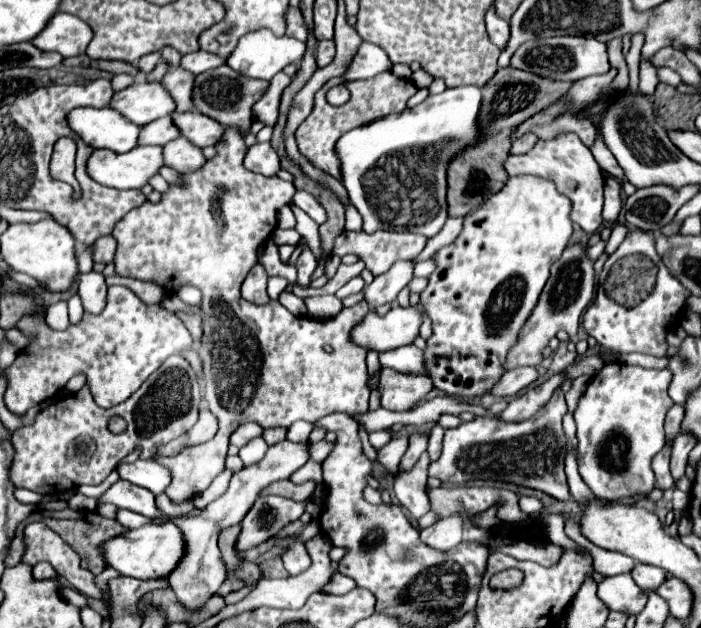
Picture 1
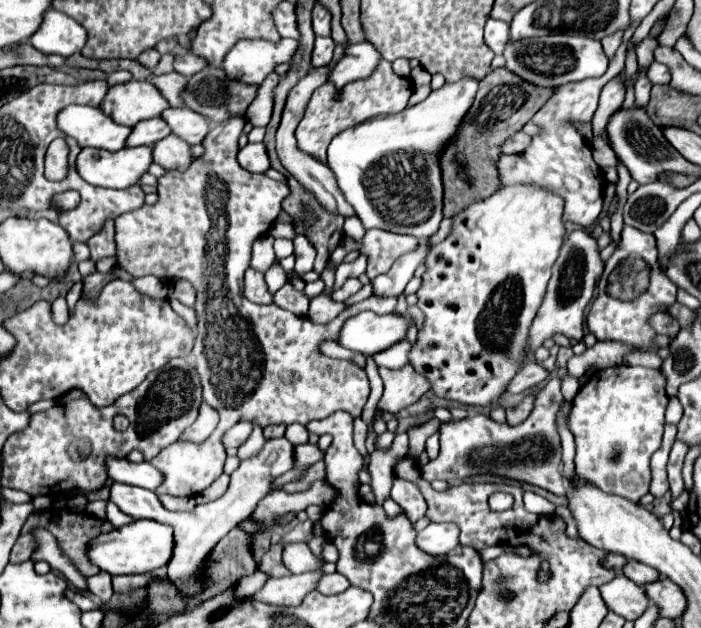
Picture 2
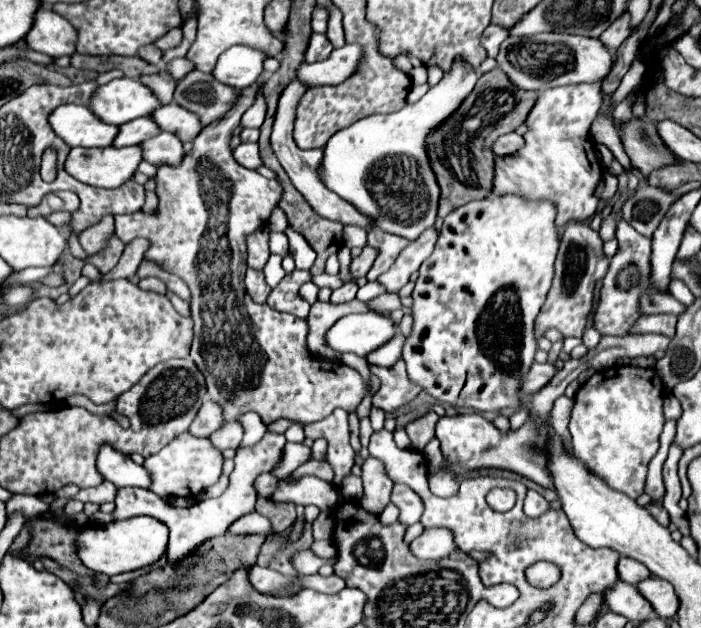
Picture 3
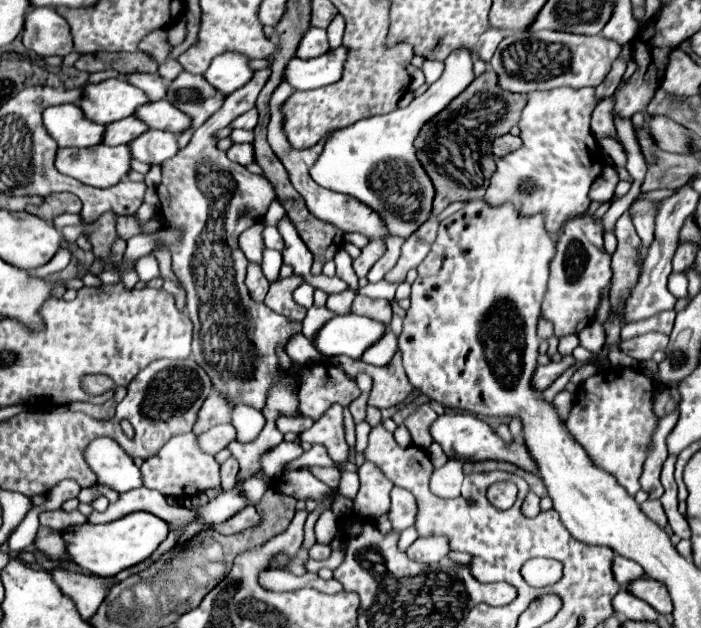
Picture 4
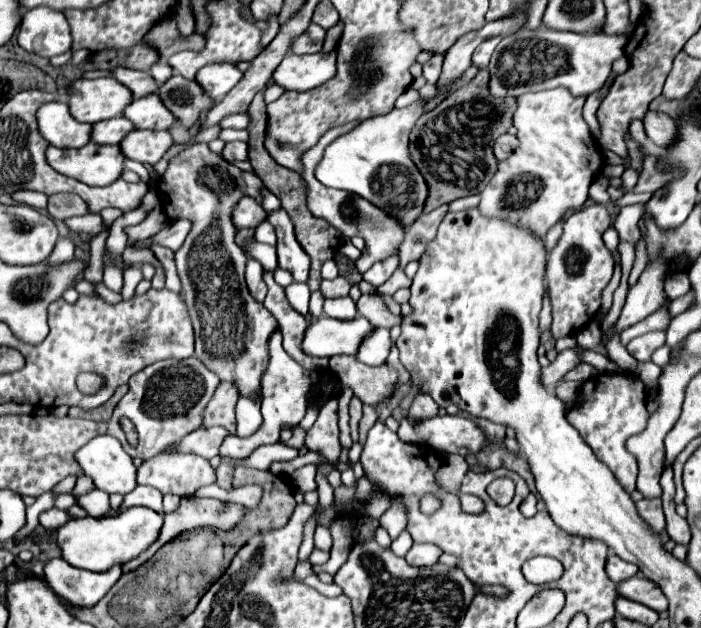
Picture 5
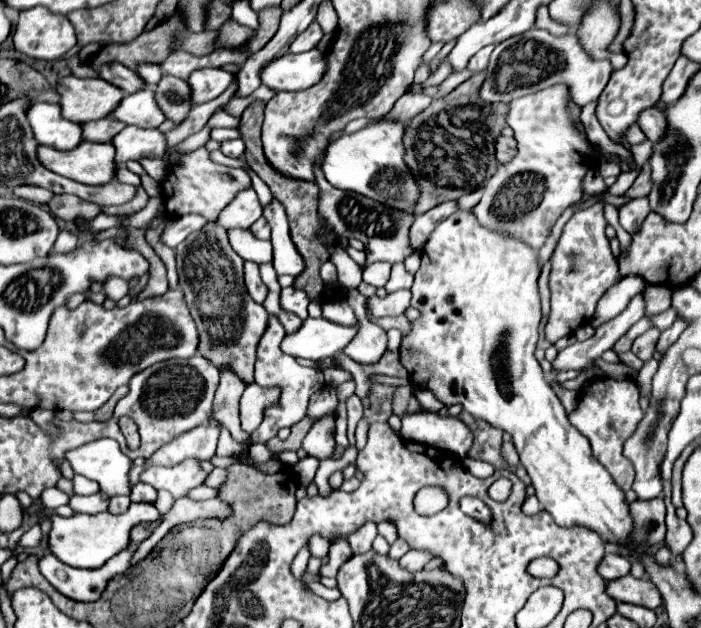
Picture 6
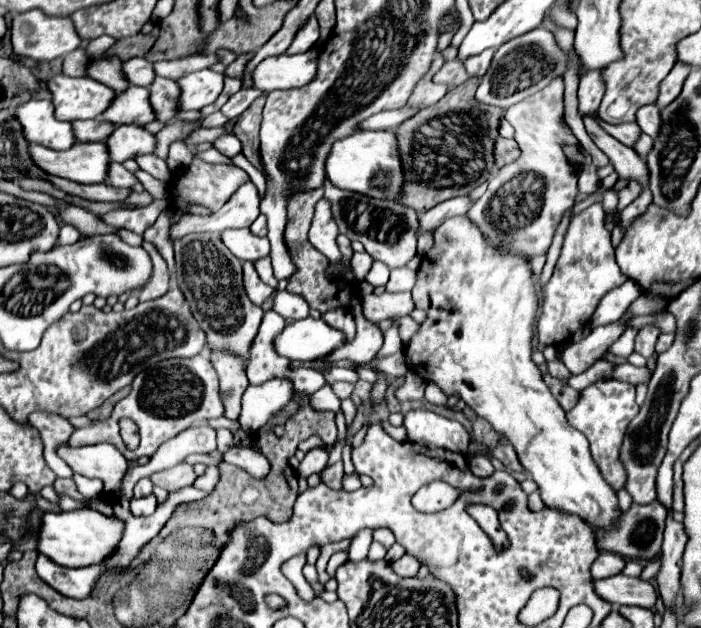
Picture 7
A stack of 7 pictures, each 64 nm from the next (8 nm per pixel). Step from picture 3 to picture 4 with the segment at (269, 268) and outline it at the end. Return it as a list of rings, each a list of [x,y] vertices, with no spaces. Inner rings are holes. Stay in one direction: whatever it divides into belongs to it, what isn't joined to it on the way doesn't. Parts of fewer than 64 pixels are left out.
[[[264,248],[262,250],[262,268],[264,268],[264,276],[274,282],[278,278],[278,270],[282,266],[282,256],[278,250],[270,250],[270,248]]]

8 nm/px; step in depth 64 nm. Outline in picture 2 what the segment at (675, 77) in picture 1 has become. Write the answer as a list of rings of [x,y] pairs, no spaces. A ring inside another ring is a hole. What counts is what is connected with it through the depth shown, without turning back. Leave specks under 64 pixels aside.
[[[656,61],[650,65],[647,76],[653,84],[669,84],[671,80],[668,68]]]

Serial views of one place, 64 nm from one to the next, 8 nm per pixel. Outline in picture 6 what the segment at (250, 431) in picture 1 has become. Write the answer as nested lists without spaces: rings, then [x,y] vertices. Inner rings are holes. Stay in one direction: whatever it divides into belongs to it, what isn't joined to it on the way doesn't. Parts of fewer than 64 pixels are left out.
[[[198,426],[192,428],[188,432],[184,432],[182,436],[174,438],[172,442],[164,444],[160,450],[156,450],[144,466],[132,466],[130,470],[130,486],[140,482],[140,474],[148,468],[148,466],[172,466],[172,464],[180,464],[186,458],[198,458],[198,460],[210,460],[216,452],[216,442],[218,442],[218,434],[220,428],[212,428],[212,426]]]

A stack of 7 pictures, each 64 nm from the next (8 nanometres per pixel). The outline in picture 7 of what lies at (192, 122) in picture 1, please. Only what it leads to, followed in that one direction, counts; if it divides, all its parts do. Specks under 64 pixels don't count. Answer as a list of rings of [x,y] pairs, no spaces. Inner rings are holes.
[[[128,86],[124,92],[116,94],[112,104],[108,106],[106,112],[100,114],[100,118],[116,126],[120,124],[144,126],[152,122],[152,106],[148,104],[148,88]]]

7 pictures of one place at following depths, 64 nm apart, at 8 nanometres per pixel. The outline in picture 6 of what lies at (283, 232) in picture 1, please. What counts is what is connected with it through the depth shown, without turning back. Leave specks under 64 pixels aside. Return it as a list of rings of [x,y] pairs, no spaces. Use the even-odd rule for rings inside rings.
[[[246,168],[246,172],[251,177],[252,180],[252,188],[254,188],[257,193],[258,199],[262,206],[270,203],[274,198],[269,187],[261,180],[261,178],[252,170],[252,168]]]

